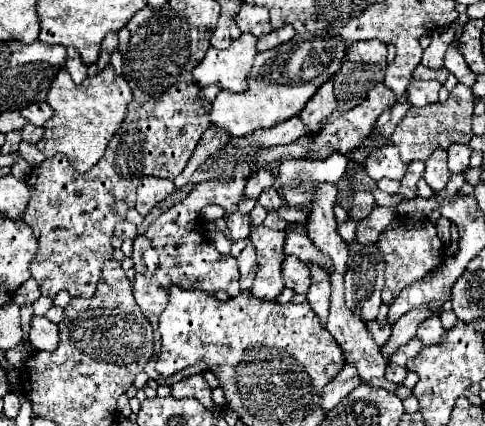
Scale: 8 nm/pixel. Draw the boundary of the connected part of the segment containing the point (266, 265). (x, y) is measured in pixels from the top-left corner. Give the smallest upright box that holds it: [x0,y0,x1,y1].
[250,227,284,299]

